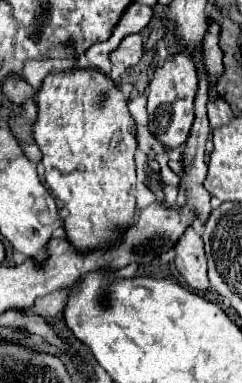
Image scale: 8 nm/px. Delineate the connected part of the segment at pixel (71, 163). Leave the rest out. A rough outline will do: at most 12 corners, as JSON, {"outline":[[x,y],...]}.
{"outline":[[52,70],[32,136],[76,248],[132,224],[136,120],[110,76]]}

